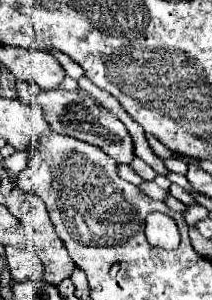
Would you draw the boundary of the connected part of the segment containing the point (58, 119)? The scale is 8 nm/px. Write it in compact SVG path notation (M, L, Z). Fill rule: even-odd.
M63 89L39 91L37 101L45 113L49 127L55 133L91 143L91 145L99 147L101 151L105 151L117 163L131 163L135 159L133 141L131 141L125 125L113 113L109 113L105 107L95 103L95 99L89 93L85 93L83 89L77 89L77 91L63 91Z

